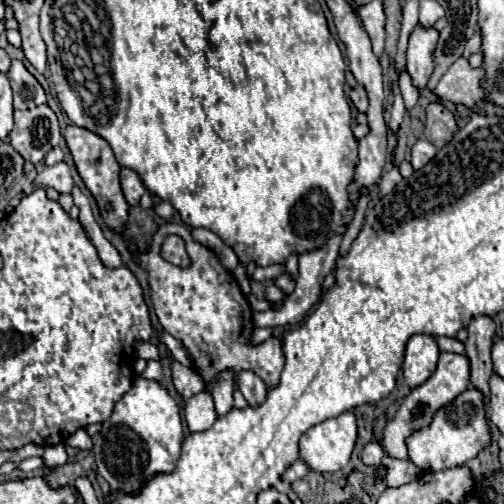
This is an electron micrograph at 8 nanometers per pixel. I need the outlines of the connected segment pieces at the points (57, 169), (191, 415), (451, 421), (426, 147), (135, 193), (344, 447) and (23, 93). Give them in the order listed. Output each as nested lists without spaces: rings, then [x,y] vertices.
[[[64,161],[54,167],[46,167],[42,173],[38,173],[34,179],[34,185],[36,187],[54,187],[58,193],[70,193],[74,187],[72,175]]]
[[[206,391],[196,393],[190,401],[186,401],[184,417],[186,417],[190,433],[200,433],[204,429],[210,429],[218,417],[214,411],[212,395]]]
[[[468,387],[450,405],[442,407],[434,415],[430,427],[412,433],[406,439],[406,445],[408,445],[410,461],[418,469],[440,471],[440,469],[450,469],[474,459],[482,449],[490,445],[490,441],[492,441],[490,421],[488,421],[488,409],[484,405],[484,395],[478,389]]]
[[[420,139],[420,141],[412,147],[412,159],[410,159],[410,163],[412,163],[414,169],[422,169],[434,155],[436,155],[436,147],[434,147],[430,141]]]
[[[124,167],[120,171],[120,183],[122,183],[122,191],[124,191],[124,197],[126,197],[128,205],[132,205],[132,207],[138,205],[142,193],[144,193],[144,185],[142,185],[138,173]]]
[[[346,411],[320,425],[314,425],[300,437],[300,459],[314,471],[338,471],[352,455],[356,441],[356,417]]]
[[[16,59],[12,61],[8,79],[10,79],[12,91],[14,91],[14,109],[34,109],[36,105],[46,103],[44,89],[20,61],[16,61]]]

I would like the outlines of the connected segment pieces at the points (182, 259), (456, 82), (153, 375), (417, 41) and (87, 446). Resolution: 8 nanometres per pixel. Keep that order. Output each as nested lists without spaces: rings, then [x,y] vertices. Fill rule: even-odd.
[[[170,235],[164,243],[162,243],[162,257],[174,265],[180,265],[180,267],[186,267],[190,261],[188,261],[188,255],[186,255],[186,249],[184,249],[184,241],[176,235]]]
[[[460,57],[444,73],[444,77],[436,85],[434,93],[444,101],[464,104],[468,108],[474,109],[478,101],[484,99],[484,93],[482,93],[482,87],[480,87],[482,79],[484,79],[484,71],[472,69],[468,59]]]
[[[148,361],[148,363],[146,363],[146,369],[144,369],[140,375],[136,375],[136,377],[144,377],[144,379],[154,379],[154,381],[158,381],[158,379],[162,377],[162,367],[160,367],[158,361]]]
[[[420,23],[414,27],[408,39],[408,49],[406,49],[406,69],[412,75],[412,81],[418,89],[426,87],[434,63],[432,63],[432,53],[436,49],[438,41],[438,31],[432,27],[422,27]]]
[[[78,429],[74,435],[70,435],[70,437],[66,439],[66,445],[76,447],[76,449],[91,450],[93,442],[92,439],[90,439],[90,435],[88,435],[84,429]]]

